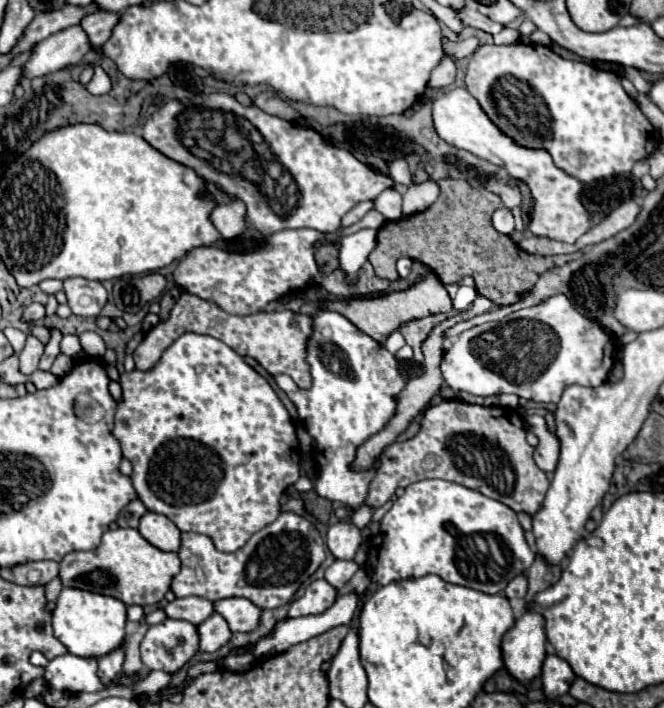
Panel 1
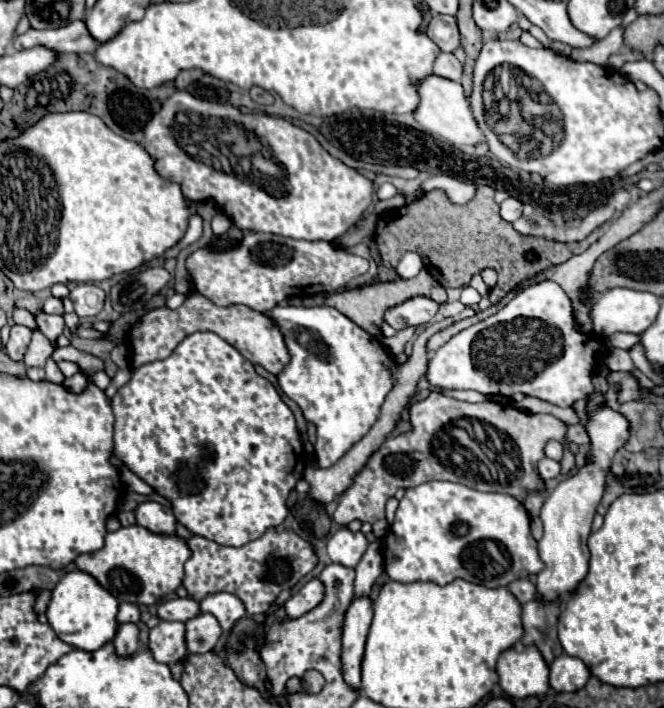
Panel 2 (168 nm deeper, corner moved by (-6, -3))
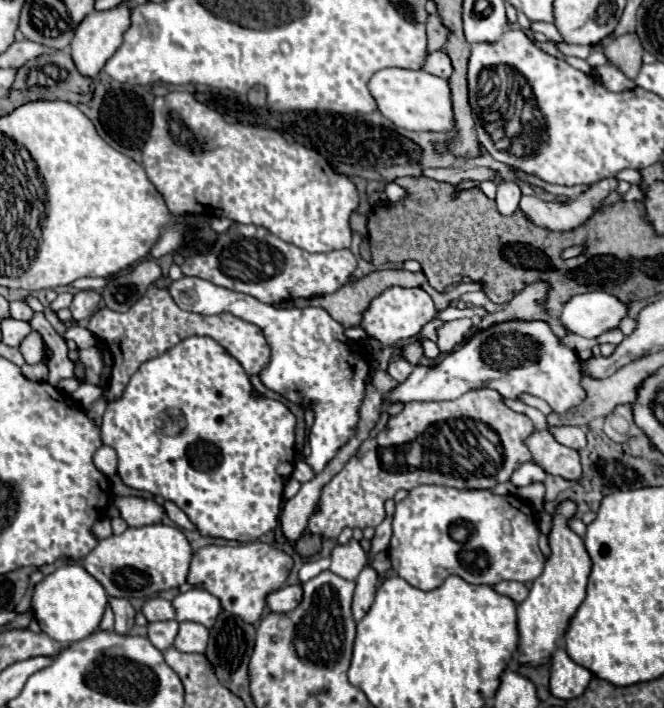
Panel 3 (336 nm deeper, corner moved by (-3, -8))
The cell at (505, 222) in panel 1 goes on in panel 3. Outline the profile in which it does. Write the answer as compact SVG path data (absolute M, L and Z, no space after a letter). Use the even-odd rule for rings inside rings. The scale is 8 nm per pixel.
M500 180L498 182L498 194L496 194L496 206L502 216L512 216L518 210L520 204L520 188L512 180Z

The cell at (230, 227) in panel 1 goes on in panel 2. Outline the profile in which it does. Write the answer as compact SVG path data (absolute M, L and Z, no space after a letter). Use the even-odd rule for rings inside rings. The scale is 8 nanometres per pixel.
M191 215L189 217L189 225L187 225L187 231L185 231L185 235L169 249L169 251L165 251L165 255L163 255L163 259L169 259L169 257L177 257L179 255L179 251L181 249L185 249L187 245L191 245L193 241L197 241L199 237L201 237L201 217L199 215Z

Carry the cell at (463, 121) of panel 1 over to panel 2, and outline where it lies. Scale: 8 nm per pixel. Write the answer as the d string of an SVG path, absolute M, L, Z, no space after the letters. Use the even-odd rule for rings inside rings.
M429 75L429 79L423 79L417 85L417 93L419 93L419 105L413 111L413 117L429 133L437 133L453 145L475 145L477 141L483 139L483 133L473 119L469 99L463 95L461 83L455 83L451 79L441 79L439 75Z

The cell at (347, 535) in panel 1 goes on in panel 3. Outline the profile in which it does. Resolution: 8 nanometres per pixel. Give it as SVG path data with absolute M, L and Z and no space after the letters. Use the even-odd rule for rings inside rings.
M350 540L348 544L336 544L330 552L330 570L346 580L356 580L362 568L366 566L366 552L362 550L358 540Z

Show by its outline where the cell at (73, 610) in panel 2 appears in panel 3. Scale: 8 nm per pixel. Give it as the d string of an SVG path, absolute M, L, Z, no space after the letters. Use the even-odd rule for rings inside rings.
M80 564L60 566L40 584L36 584L32 596L32 610L42 632L46 632L50 638L58 640L64 646L94 634L100 626L106 606L108 598L102 584L98 584L98 580L94 580Z

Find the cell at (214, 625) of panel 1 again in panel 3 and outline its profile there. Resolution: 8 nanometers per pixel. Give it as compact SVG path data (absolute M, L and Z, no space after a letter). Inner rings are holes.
M180 622L180 632L174 640L174 648L180 652L204 652L208 644L208 628L194 622Z

